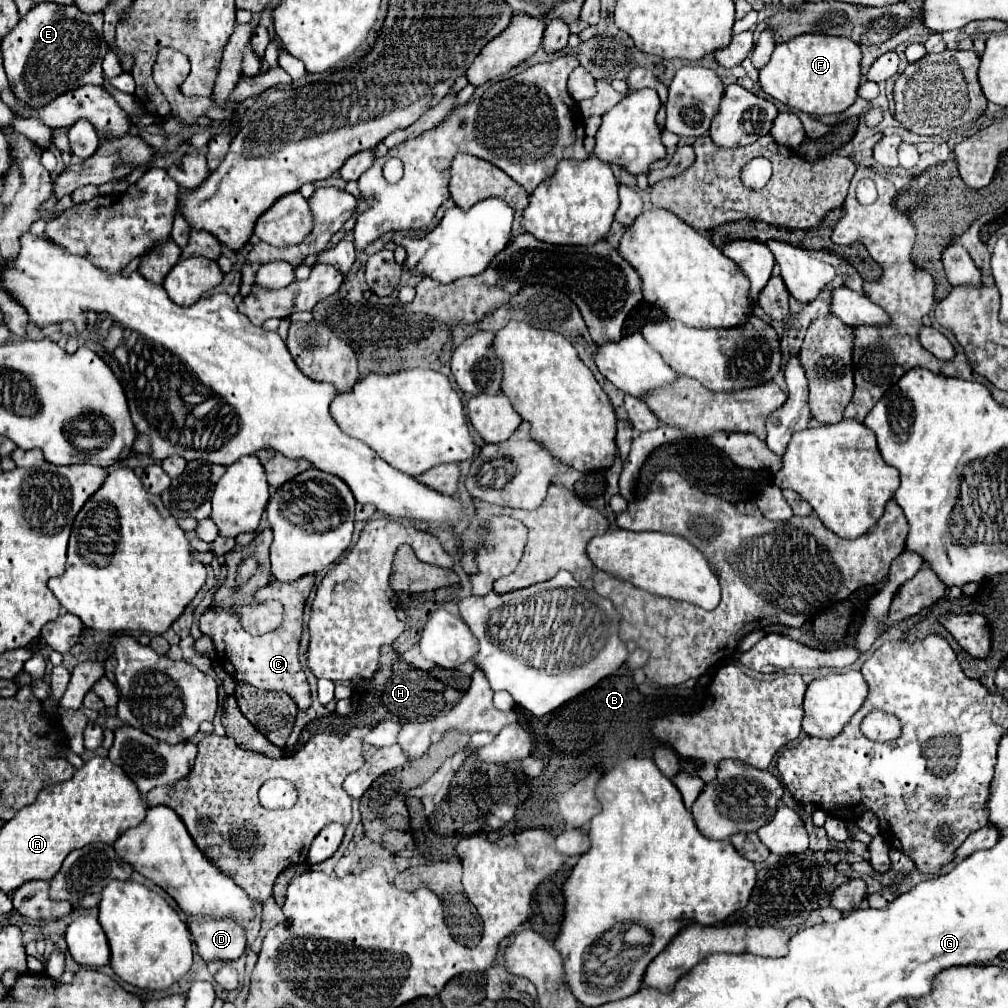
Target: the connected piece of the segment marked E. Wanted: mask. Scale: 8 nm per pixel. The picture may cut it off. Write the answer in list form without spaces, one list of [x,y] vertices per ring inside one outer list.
[[[39,4],[19,20],[1,48],[11,90],[29,108],[47,106],[53,98],[85,84],[103,84],[101,62],[109,52],[103,40],[103,14],[85,14],[73,4]]]

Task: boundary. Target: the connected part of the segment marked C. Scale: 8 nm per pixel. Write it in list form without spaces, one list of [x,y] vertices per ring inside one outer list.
[[[307,576],[307,578],[299,578],[295,582],[269,582],[269,586],[263,586],[255,598],[259,602],[267,602],[267,600],[277,600],[285,606],[285,616],[283,616],[283,624],[263,636],[252,636],[243,630],[243,626],[239,624],[239,618],[229,616],[227,610],[223,606],[217,608],[209,608],[207,612],[203,612],[201,620],[199,620],[199,628],[203,634],[207,634],[215,648],[217,648],[217,660],[219,664],[237,680],[237,682],[245,682],[251,684],[255,688],[261,690],[281,690],[287,692],[299,710],[307,710],[311,706],[311,696],[309,696],[309,684],[305,678],[305,672],[301,670],[299,664],[299,642],[301,642],[301,632],[303,632],[303,608],[307,602],[307,596],[311,592],[311,586],[315,582],[315,576]]]

